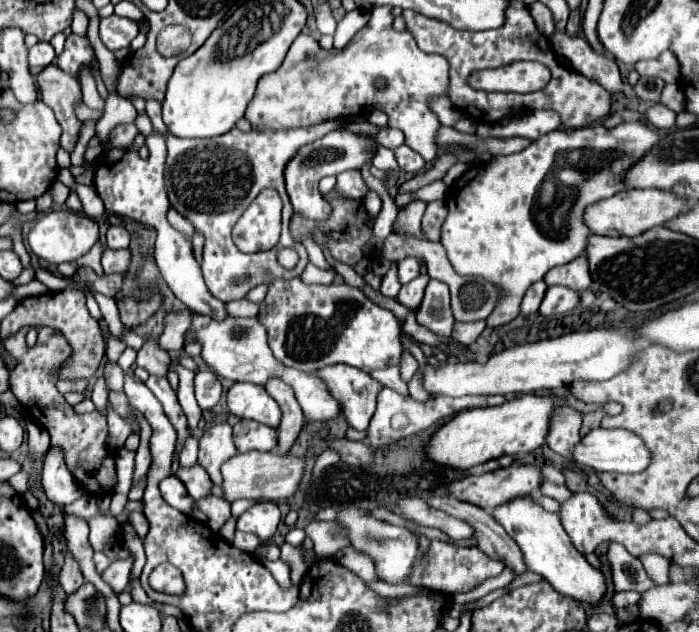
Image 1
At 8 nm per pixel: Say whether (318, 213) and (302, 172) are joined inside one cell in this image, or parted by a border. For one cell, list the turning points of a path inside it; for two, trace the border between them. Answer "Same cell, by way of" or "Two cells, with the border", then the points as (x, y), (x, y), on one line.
Same cell, by way of (312, 206)

